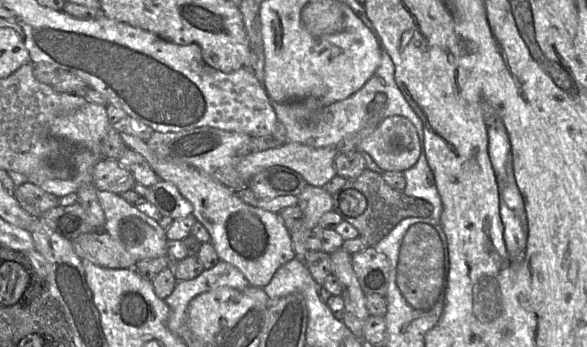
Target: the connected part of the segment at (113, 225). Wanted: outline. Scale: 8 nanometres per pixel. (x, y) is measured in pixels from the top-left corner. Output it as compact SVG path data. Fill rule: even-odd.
M97 190L97 196L105 215L102 231L120 243L136 261L167 256L168 238L166 231L157 221L139 211L118 194Z

